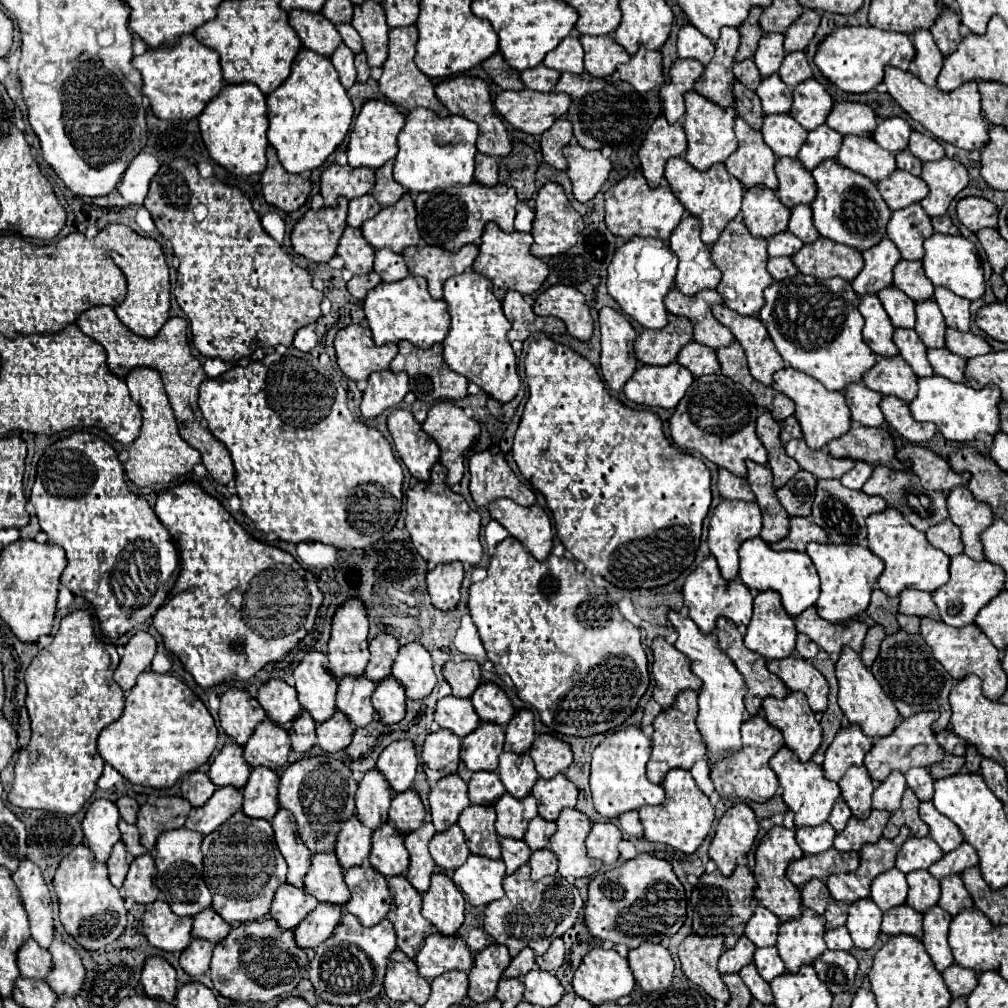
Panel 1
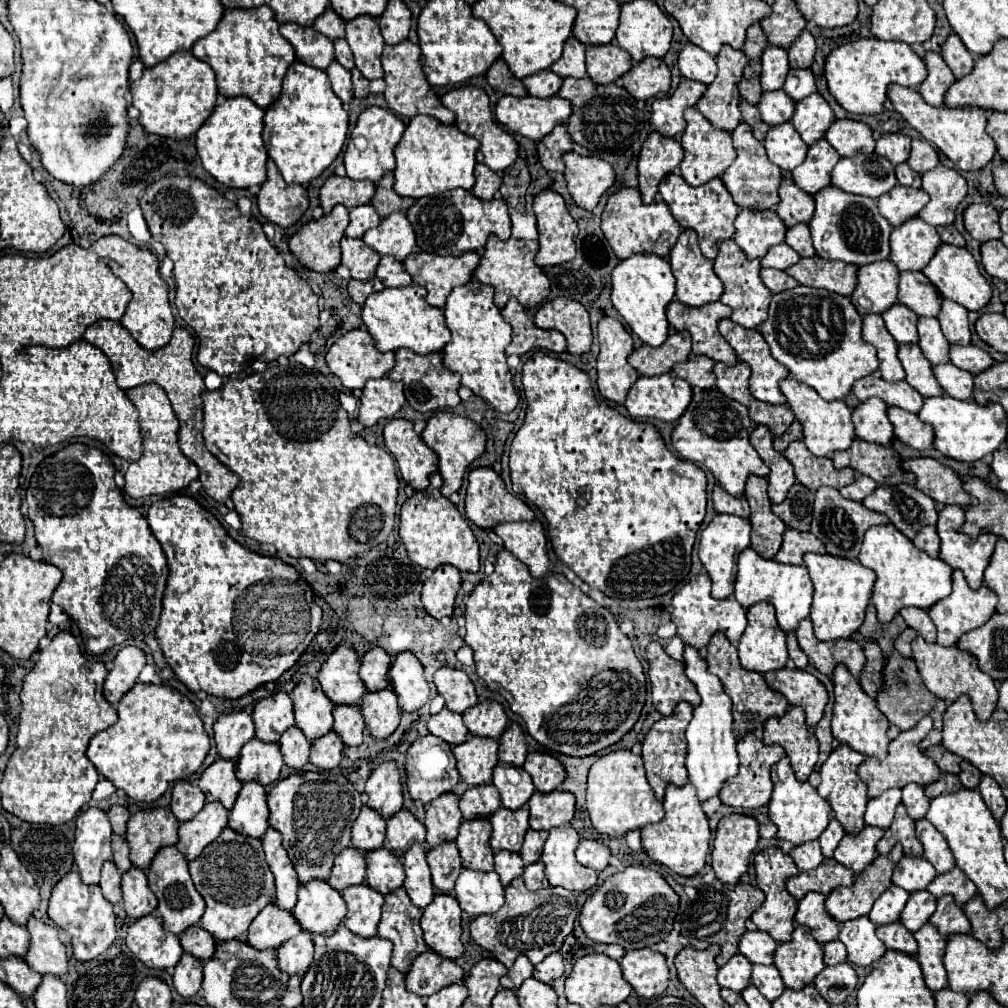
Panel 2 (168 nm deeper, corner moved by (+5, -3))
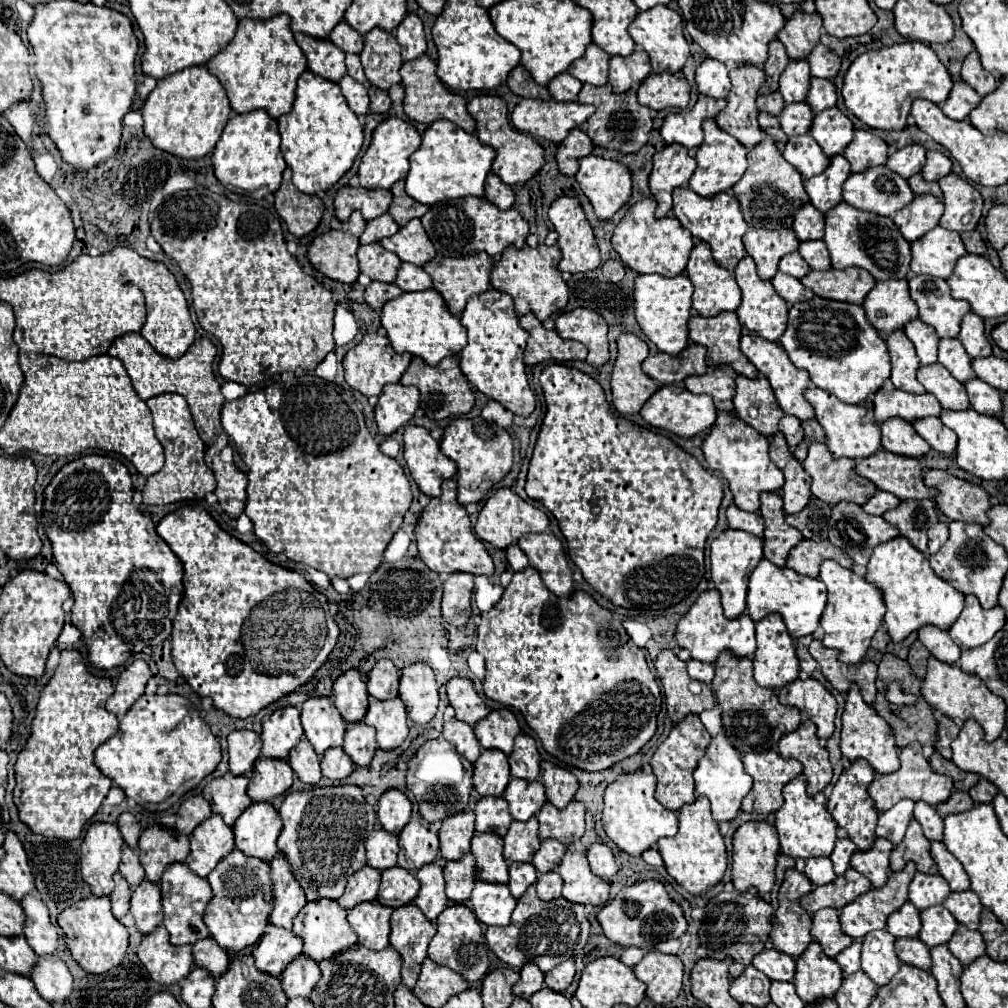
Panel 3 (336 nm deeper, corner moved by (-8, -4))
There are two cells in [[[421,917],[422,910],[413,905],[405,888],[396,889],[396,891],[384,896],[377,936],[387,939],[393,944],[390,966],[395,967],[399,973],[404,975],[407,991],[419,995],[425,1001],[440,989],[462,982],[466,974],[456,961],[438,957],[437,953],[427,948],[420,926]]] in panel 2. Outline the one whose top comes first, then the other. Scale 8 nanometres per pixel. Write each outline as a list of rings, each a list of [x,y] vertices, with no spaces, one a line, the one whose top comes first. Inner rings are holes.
[[[401,887],[384,896],[384,905],[381,920],[378,923],[377,936],[387,939],[393,944],[390,966],[395,967],[402,975],[408,973],[416,957],[425,952],[425,950],[428,950],[427,944],[424,941],[424,933],[420,926],[421,917],[422,910],[413,905],[405,888]]]
[[[431,949],[416,957],[405,977],[407,991],[426,1000],[440,989],[464,980],[463,969],[456,961],[438,957]]]

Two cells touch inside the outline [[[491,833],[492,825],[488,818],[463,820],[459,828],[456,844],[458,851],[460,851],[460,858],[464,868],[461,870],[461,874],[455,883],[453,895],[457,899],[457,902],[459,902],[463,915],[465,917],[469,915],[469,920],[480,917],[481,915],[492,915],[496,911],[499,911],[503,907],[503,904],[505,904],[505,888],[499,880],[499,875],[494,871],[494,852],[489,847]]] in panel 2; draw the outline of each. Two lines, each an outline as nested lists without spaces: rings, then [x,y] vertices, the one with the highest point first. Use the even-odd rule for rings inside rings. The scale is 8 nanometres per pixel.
[[[488,818],[463,820],[456,844],[465,869],[494,871],[494,852],[489,847],[492,825]]]
[[[463,868],[454,887],[455,899],[469,920],[492,915],[505,904],[505,888],[496,871],[479,872]]]

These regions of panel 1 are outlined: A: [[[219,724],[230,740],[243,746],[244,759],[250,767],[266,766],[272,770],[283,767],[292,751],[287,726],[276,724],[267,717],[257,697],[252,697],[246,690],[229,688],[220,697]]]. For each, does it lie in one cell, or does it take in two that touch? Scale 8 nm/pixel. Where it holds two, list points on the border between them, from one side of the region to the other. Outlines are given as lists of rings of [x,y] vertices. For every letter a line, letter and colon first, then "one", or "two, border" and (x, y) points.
A: two, border (266, 717), (255, 726), (244, 746)

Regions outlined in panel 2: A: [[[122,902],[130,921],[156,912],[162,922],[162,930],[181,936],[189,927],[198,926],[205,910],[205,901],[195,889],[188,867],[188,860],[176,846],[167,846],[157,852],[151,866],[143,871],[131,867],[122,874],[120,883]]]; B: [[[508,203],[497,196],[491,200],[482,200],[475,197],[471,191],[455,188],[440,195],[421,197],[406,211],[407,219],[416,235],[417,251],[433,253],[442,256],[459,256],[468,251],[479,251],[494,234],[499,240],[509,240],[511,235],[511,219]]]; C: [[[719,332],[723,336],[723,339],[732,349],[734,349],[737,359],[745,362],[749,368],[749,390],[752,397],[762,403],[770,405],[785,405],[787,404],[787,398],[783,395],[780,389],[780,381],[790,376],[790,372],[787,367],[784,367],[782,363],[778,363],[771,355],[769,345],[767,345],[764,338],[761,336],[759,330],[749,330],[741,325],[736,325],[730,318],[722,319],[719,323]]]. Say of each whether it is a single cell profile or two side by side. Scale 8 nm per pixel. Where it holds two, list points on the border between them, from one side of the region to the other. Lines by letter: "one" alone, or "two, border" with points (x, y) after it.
A: two, border (146, 871), (145, 877), (148, 888), (157, 901), (156, 911)
B: one
C: one

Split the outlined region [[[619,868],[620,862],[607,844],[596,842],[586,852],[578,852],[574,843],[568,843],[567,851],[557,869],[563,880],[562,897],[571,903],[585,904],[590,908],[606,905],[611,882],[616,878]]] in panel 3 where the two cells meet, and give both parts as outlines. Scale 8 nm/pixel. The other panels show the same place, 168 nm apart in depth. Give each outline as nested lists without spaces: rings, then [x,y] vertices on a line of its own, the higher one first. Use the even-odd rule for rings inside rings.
[[[602,842],[591,844],[585,854],[587,854],[590,871],[595,876],[599,876],[609,882],[612,882],[616,878],[620,862],[607,844]]]
[[[568,843],[557,871],[563,880],[562,897],[567,901],[590,908],[607,904],[611,882],[590,871],[587,854],[578,852],[574,843]]]

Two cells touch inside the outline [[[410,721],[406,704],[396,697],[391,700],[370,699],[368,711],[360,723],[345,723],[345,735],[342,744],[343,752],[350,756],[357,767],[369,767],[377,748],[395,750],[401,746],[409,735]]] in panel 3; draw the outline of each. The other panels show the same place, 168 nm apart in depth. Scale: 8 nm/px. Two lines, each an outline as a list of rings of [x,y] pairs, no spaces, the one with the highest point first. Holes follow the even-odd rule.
[[[399,697],[391,700],[371,698],[363,721],[368,727],[375,728],[376,743],[382,750],[399,748],[409,735],[406,704]]]
[[[364,721],[345,723],[345,735],[342,744],[343,752],[350,756],[357,767],[369,767],[378,748],[375,728],[368,727]]]

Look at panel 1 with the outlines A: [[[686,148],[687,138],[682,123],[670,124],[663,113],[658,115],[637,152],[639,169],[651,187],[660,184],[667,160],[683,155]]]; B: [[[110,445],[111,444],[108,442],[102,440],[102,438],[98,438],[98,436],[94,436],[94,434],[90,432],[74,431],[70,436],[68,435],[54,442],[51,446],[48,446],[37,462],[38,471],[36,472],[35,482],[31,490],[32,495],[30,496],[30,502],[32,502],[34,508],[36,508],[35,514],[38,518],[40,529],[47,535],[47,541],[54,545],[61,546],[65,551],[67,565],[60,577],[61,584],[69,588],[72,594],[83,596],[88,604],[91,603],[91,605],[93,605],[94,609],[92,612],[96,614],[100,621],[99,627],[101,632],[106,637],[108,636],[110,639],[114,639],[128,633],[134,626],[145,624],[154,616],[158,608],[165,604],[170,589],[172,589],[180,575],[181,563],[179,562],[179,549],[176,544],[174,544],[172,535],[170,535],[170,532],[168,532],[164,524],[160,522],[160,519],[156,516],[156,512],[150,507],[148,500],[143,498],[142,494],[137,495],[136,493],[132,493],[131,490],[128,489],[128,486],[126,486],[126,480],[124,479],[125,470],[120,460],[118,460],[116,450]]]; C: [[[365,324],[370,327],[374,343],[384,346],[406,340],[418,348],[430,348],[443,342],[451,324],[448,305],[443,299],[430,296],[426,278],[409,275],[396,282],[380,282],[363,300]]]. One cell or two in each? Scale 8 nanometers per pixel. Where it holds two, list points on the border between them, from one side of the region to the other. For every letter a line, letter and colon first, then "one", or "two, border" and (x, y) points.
A: one
B: one
C: one

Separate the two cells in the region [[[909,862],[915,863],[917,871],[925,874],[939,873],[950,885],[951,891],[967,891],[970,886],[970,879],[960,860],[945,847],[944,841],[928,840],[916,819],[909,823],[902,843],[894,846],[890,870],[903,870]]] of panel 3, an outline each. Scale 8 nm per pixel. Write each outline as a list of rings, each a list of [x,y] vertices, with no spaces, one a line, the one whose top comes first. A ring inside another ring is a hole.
[[[912,819],[902,843],[895,845],[891,852],[890,870],[903,870],[907,863],[913,862],[917,871],[925,872],[925,874],[938,873],[930,848],[931,840],[924,836],[920,823],[917,823],[916,819]]]
[[[931,841],[930,853],[934,859],[939,875],[950,885],[951,891],[967,891],[970,879],[962,863],[945,847],[944,841]]]

